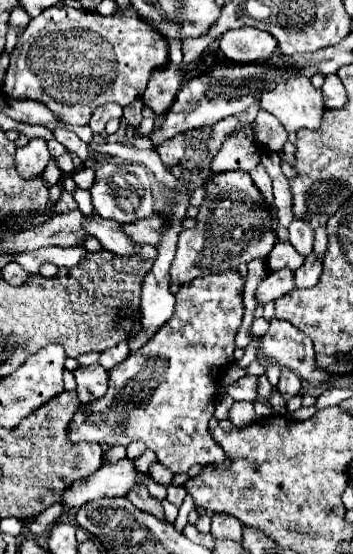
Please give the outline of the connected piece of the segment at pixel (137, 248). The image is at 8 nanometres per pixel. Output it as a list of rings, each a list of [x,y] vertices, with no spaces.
[[[91,213],[91,221],[85,225],[85,231],[93,237],[97,237],[103,243],[103,249],[115,253],[115,255],[139,255],[143,259],[155,261],[157,257],[157,249],[153,245],[145,245],[145,243],[135,243],[123,229],[119,223],[115,221],[107,221],[103,217],[99,217],[97,213]]]

